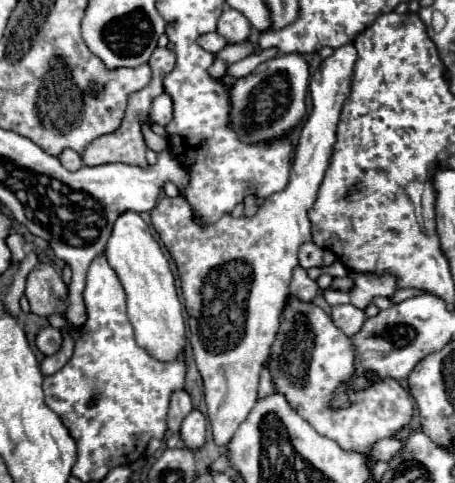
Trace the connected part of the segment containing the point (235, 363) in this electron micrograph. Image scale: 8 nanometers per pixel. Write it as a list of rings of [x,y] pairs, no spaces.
[[[350,43],[324,59],[312,75],[310,97],[314,107],[300,133],[290,181],[286,189],[266,197],[256,215],[232,217],[226,213],[216,223],[200,225],[192,211],[182,213],[182,207],[192,207],[182,195],[162,197],[152,209],[152,227],[178,267],[188,311],[190,345],[204,379],[214,443],[220,447],[230,443],[258,399],[260,371],[270,355],[270,345],[280,325],[280,311],[290,295],[288,287],[292,269],[298,265],[298,249],[302,243],[312,241],[308,209],[316,199],[332,145],[336,143],[336,127],[342,105],[350,95],[354,61],[356,51]]]

